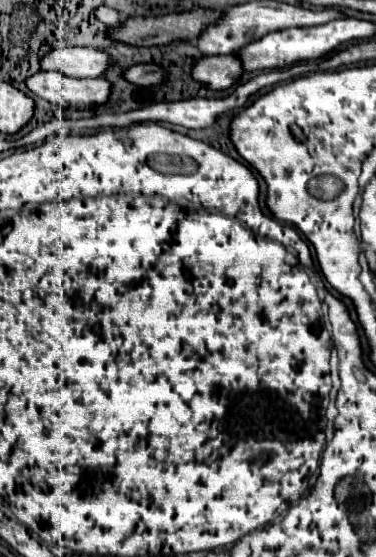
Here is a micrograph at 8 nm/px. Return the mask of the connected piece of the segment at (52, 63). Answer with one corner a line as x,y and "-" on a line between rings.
99,48
53,50
41,60
41,70
57,70
65,76
99,78
113,66
113,58

